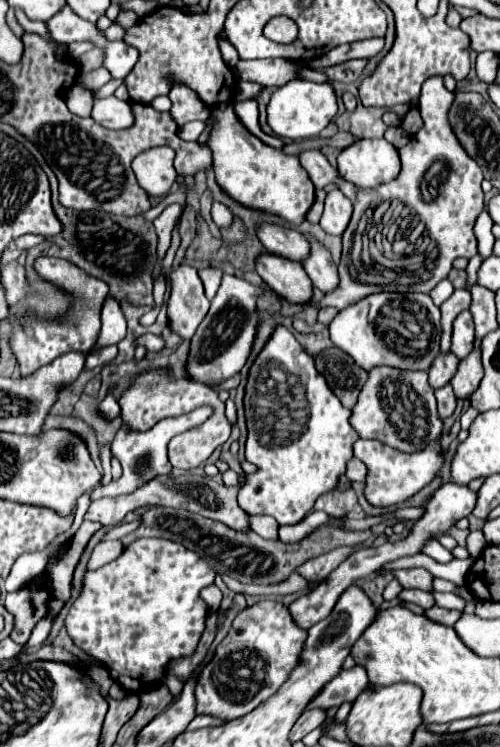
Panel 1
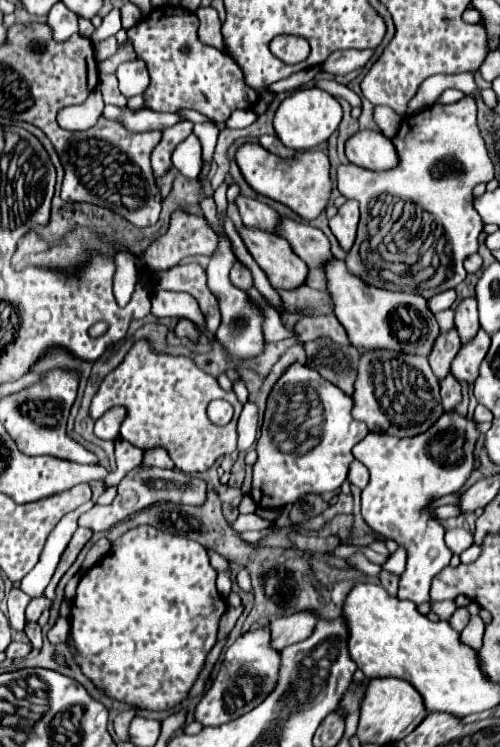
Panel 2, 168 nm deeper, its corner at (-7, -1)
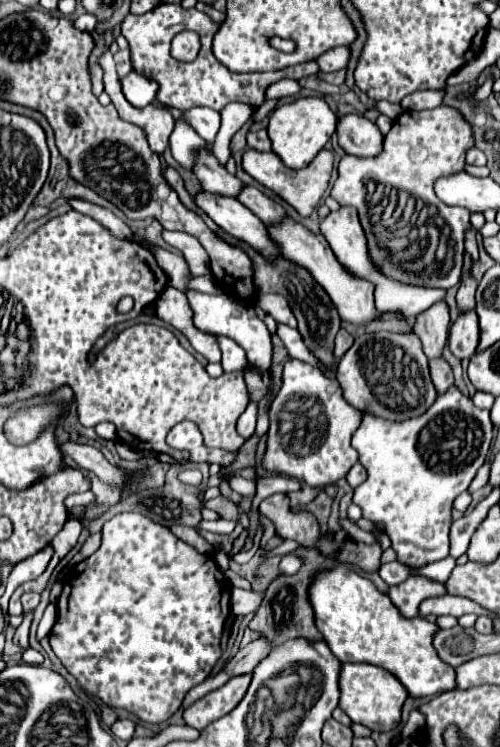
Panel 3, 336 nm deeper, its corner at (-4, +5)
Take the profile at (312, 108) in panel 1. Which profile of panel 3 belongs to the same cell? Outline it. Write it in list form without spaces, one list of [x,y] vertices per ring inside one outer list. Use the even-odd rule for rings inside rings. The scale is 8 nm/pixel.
[[[298,97],[292,103],[284,103],[274,109],[268,123],[268,135],[272,139],[272,151],[284,161],[290,169],[306,167],[314,155],[326,145],[336,129],[336,115],[324,97]]]

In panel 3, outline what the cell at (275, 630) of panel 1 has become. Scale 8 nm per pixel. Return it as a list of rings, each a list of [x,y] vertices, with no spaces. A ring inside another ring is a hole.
[[[252,673],[236,675],[216,691],[204,695],[196,703],[184,709],[184,721],[194,729],[204,729],[212,721],[228,715],[246,695],[252,681]]]

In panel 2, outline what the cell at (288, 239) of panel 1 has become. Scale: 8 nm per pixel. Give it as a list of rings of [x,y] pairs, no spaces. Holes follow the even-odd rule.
[[[239,195],[235,199],[235,205],[239,209],[241,221],[247,227],[257,227],[257,229],[265,229],[265,231],[275,233],[275,227],[279,223],[279,215],[275,209],[271,209],[269,205],[261,203],[253,197],[245,197],[245,195]]]

